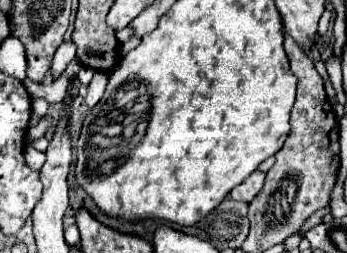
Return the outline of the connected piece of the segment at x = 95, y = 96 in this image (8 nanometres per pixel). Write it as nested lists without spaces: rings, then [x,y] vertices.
[[[94,73],[94,79],[92,79],[92,83],[88,85],[88,95],[86,95],[86,105],[88,105],[88,107],[94,107],[94,105],[102,99],[106,81],[108,81],[108,79],[106,79],[104,73]]]

